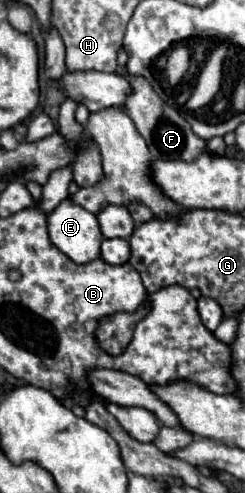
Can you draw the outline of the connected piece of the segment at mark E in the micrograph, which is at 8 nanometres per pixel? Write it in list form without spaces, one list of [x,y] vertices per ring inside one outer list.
[[[64,200],[48,216],[48,234],[54,246],[76,264],[100,258],[102,232],[98,218],[70,200]]]

